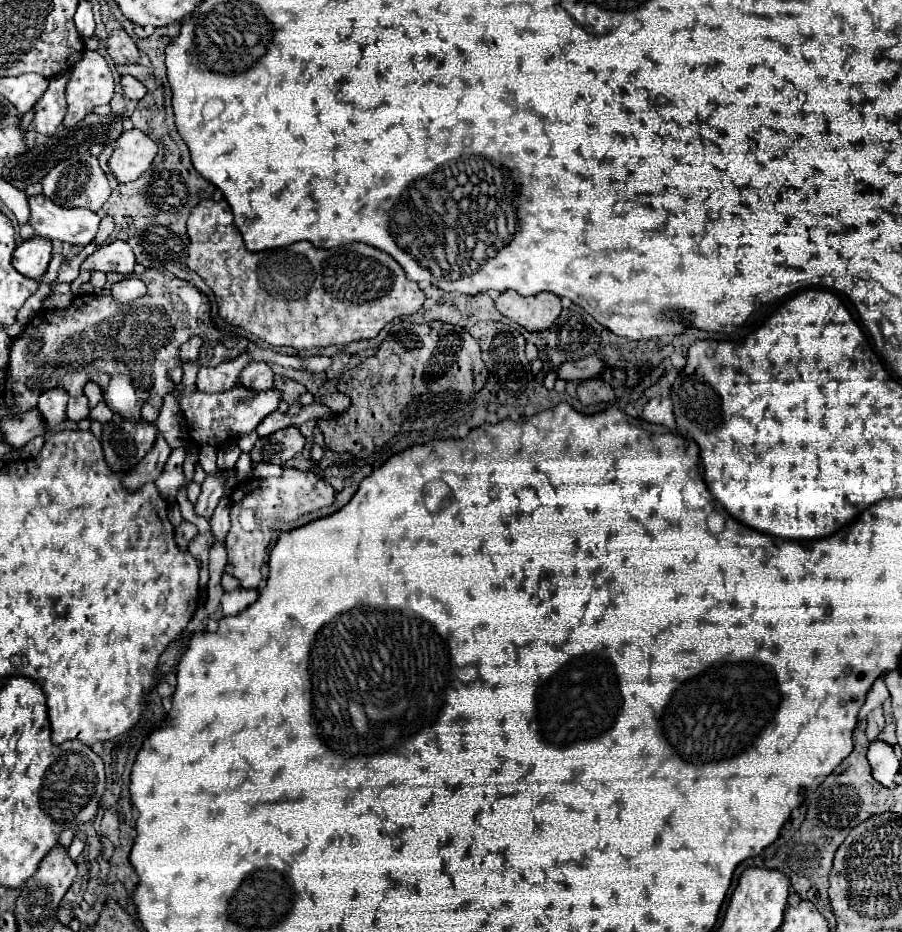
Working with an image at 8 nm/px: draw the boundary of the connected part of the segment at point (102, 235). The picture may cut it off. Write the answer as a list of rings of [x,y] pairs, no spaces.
[[[106,216],[102,218],[99,226],[99,230],[95,237],[95,243],[100,246],[106,241],[111,235],[113,229],[115,227],[114,219],[111,216]]]

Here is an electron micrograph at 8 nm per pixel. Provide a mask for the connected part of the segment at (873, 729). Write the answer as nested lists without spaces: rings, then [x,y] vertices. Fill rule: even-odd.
[[[877,707],[877,709],[873,709],[873,711],[867,715],[867,729],[865,729],[867,739],[869,739],[869,741],[875,741],[877,735],[879,735],[879,731],[883,729],[883,725],[885,725],[883,709]]]

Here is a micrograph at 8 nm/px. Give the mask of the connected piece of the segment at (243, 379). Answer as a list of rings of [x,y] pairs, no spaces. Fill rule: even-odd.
[[[251,361],[241,371],[237,383],[253,391],[267,391],[273,387],[273,371],[265,361]]]

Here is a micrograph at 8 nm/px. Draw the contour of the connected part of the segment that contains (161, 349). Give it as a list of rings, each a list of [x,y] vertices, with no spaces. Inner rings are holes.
[[[153,269],[143,273],[143,283],[147,285],[147,295],[135,299],[129,305],[117,305],[111,299],[111,285],[121,281],[123,275],[107,273],[105,289],[99,295],[79,295],[65,311],[39,311],[27,329],[13,339],[9,353],[9,367],[27,367],[27,379],[9,377],[7,391],[11,391],[13,403],[7,405],[11,413],[25,413],[37,405],[39,393],[51,387],[63,387],[71,397],[79,397],[87,383],[87,361],[111,361],[111,367],[103,363],[103,371],[93,363],[93,373],[103,375],[103,393],[107,405],[123,415],[131,415],[137,409],[137,417],[141,417],[141,405],[151,395],[167,395],[175,391],[195,391],[195,377],[201,365],[217,367],[223,361],[235,359],[245,351],[247,341],[239,335],[229,335],[225,331],[217,331],[211,313],[209,299],[197,287],[187,281],[177,279],[169,271]],[[193,335],[203,339],[199,363],[185,363],[185,375],[181,385],[173,385],[169,377],[169,369],[179,363],[179,345],[189,341]],[[31,341],[41,341],[41,349],[37,353],[29,353]]]

